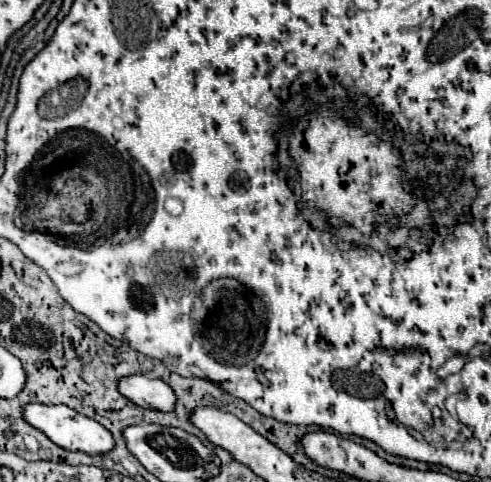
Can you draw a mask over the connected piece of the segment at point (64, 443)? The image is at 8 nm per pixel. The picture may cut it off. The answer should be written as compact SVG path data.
M26 404L24 412L22 412L24 420L38 428L40 432L44 432L54 444L58 444L64 450L80 450L80 452L88 452L88 454L102 454L114 448L114 440L112 434L100 426L98 422L78 414L76 410L68 408L68 406L46 406L46 404Z

